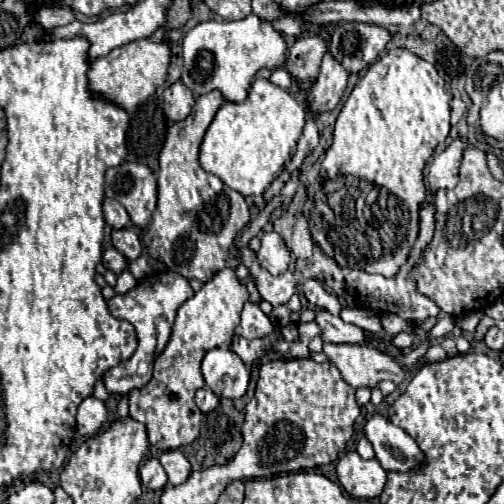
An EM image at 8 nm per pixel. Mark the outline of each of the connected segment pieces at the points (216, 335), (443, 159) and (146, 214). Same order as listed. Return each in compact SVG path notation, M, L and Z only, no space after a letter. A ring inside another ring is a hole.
M225 267L179 307L171 339L165 351L153 363L153 379L143 389L129 393L129 415L147 427L151 445L169 451L189 445L199 437L201 411L197 409L193 397L195 391L205 385L201 375L201 359L209 349L231 343L247 299L247 287L237 279L235 269Z
M455 139L439 157L433 159L427 175L433 191L453 189L459 183L459 165L461 165L463 151L465 151L465 141Z
M121 163L105 173L105 195L117 199L129 213L133 225L145 229L157 205L157 181L147 165Z

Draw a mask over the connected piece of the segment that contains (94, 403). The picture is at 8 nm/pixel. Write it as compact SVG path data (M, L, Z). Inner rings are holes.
M87 397L81 401L77 409L77 433L79 435L83 437L95 435L105 421L107 421L107 409L103 401L95 397Z

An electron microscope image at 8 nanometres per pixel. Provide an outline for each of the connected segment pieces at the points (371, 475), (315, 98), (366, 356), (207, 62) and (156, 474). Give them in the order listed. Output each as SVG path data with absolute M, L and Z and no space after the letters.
M357 451L347 453L337 465L343 489L355 499L375 499L385 487L387 473L377 459L363 459Z
M327 51L321 63L319 77L313 81L313 85L305 93L305 99L311 111L317 115L317 113L335 109L335 105L339 103L341 95L347 89L347 79L349 79L349 71L337 59L333 59L333 55Z
M325 343L323 353L337 365L343 379L357 387L377 387L379 381L389 379L399 385L405 379L399 363L369 345L335 345Z
M255 13L239 21L205 21L193 27L183 39L183 75L181 79L195 97L221 89L225 101L243 101L249 85L259 69L277 69L285 63L287 43L269 21L259 19Z
M153 457L153 459L147 459L141 469L139 469L139 477L141 477L141 485L145 489L151 489L151 491L159 491L167 485L167 473L165 469L161 467L161 463Z

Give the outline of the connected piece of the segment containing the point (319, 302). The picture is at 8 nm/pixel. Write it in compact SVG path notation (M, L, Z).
M307 279L307 281L303 283L303 293L305 293L305 297L309 299L311 305L315 305L315 307L319 307L319 309L325 309L325 311L329 311L331 315L339 315L341 305L339 305L337 297L335 297L333 293L329 293L329 291L327 291L321 283L317 283L315 279Z

